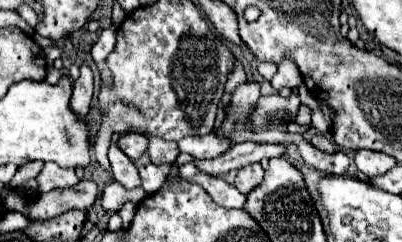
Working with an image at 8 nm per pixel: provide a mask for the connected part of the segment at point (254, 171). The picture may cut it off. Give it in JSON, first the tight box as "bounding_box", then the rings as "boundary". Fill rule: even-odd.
{"bounding_box":[236,162,264,194],"boundary":[[[258,162],[256,164],[248,164],[248,166],[238,170],[238,174],[236,174],[236,188],[242,194],[248,194],[254,186],[258,186],[262,182],[262,176],[264,176],[264,168]]]}

